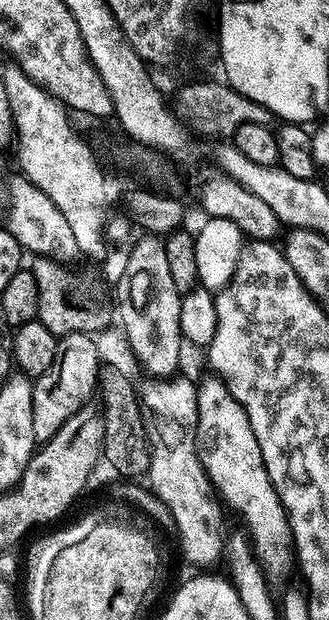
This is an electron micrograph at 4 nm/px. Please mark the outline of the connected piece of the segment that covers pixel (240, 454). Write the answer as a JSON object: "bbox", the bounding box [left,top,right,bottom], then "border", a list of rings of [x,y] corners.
{"bbox":[195,374,297,581],"border":[[[208,374],[203,381],[198,381],[197,387],[195,449],[201,466],[220,501],[243,519],[250,545],[268,581],[283,580],[297,564],[291,539],[291,523],[269,478],[269,470],[265,470],[265,458],[261,458],[261,446],[257,446],[257,434],[253,434],[249,414],[245,414],[241,402],[233,398],[225,382],[218,376]]]}

